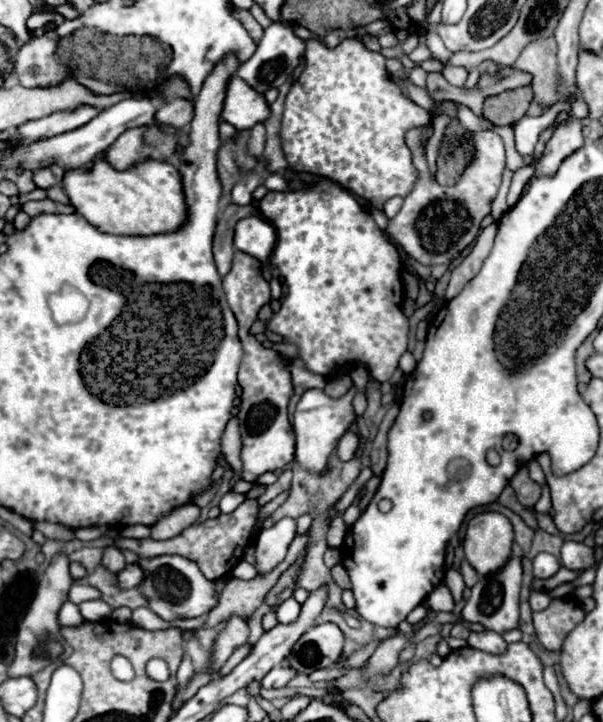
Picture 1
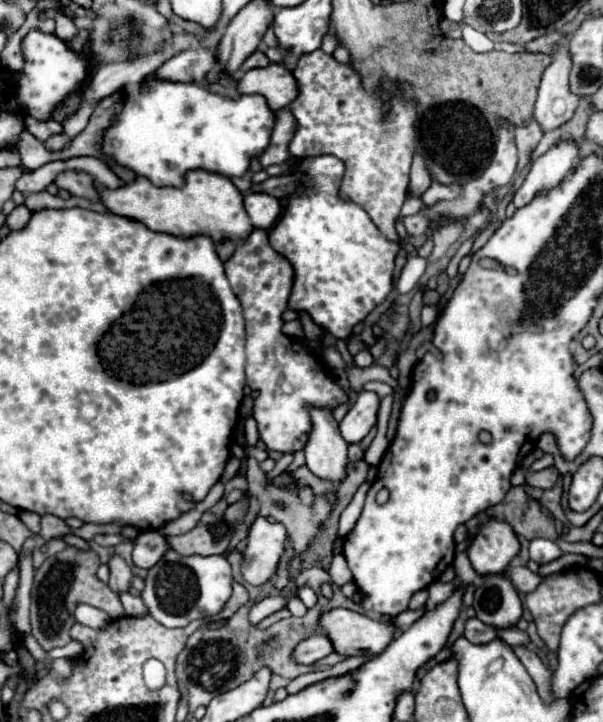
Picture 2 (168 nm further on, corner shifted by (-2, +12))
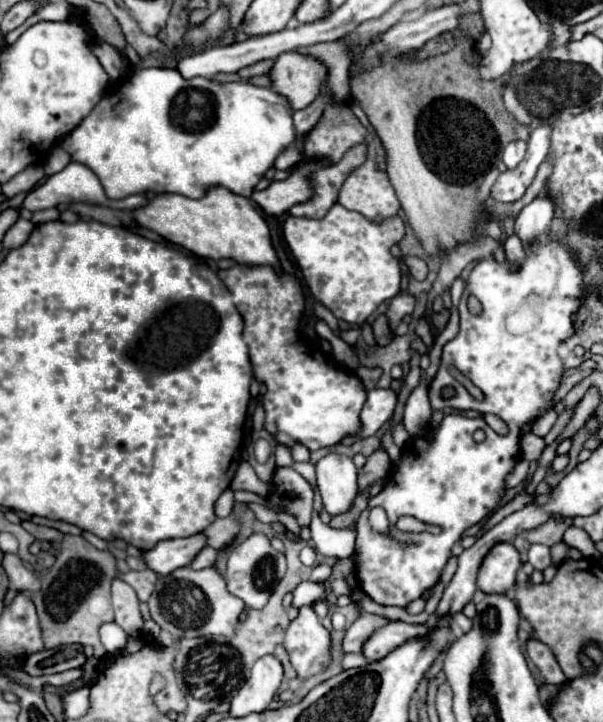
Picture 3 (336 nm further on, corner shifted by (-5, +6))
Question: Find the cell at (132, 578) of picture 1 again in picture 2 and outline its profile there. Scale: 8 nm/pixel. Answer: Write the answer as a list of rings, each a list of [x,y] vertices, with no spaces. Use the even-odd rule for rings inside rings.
[[[157,530],[141,532],[135,540],[133,564],[139,568],[153,568],[153,564],[157,564],[167,550],[169,550],[169,544],[163,534],[159,534]]]

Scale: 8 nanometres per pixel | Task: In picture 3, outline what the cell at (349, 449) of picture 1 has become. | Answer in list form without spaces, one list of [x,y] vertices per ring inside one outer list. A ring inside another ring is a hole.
[[[370,390],[366,404],[360,412],[358,438],[368,438],[380,430],[384,422],[390,420],[396,406],[396,394],[392,390]]]

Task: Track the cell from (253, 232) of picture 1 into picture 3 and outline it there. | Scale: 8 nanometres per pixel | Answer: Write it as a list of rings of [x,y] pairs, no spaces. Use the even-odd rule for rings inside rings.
[[[304,160],[300,166],[294,168],[294,172],[282,180],[282,182],[272,182],[266,190],[258,192],[254,190],[250,200],[262,210],[262,214],[274,218],[290,210],[290,206],[304,202],[312,196],[312,188],[308,186],[308,174],[316,170],[316,162]]]

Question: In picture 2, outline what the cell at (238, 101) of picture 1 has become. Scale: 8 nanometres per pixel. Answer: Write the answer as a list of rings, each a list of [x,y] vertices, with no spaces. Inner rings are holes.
[[[269,64],[265,68],[245,72],[239,80],[237,94],[261,94],[273,110],[281,110],[297,98],[299,88],[293,72],[281,68],[281,64]]]

